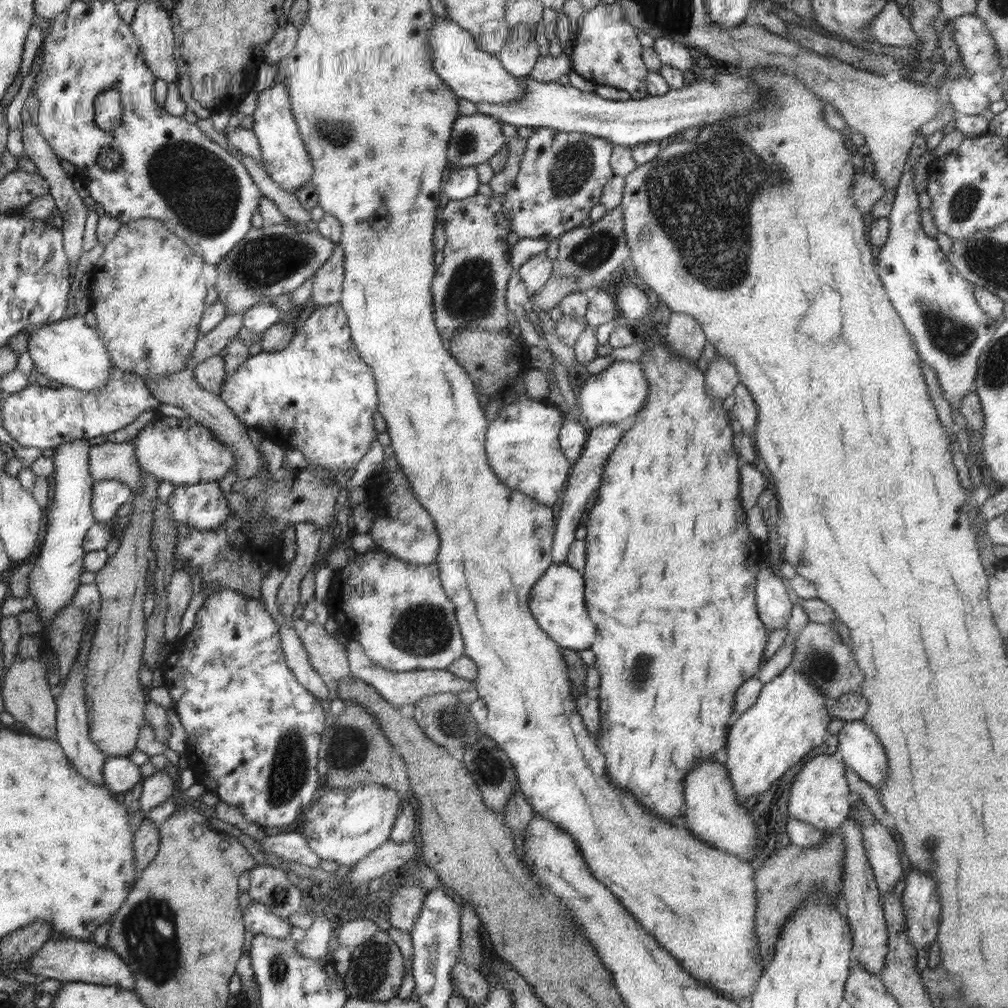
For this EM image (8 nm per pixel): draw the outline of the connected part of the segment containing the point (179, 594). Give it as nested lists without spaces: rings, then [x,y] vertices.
[[[176,567],[168,583],[168,596],[166,598],[167,612],[165,615],[165,639],[172,642],[172,638],[180,632],[180,620],[182,614],[188,608],[188,602],[192,598],[192,582],[190,574],[186,570]]]

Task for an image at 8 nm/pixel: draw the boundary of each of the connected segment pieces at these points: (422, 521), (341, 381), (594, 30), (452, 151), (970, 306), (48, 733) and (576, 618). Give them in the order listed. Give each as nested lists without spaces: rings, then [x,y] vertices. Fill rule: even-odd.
[[[390,452],[387,453],[383,468],[378,473],[384,473],[384,488],[389,492],[384,508],[389,510],[387,518],[376,518],[369,533],[374,538],[376,548],[386,551],[393,557],[410,564],[427,565],[436,563],[440,548],[440,538],[433,516],[419,503],[414,495],[411,483],[404,475],[403,468]]]
[[[338,303],[330,306],[316,306],[314,311],[304,322],[304,325],[295,333],[290,344],[284,350],[279,350],[278,352],[262,351],[256,355],[250,355],[234,374],[227,376],[222,387],[220,387],[219,396],[245,426],[260,432],[264,438],[268,438],[270,441],[281,445],[284,449],[297,448],[297,450],[306,457],[306,461],[310,465],[316,466],[316,468],[330,470],[333,473],[345,473],[350,469],[355,469],[360,460],[362,460],[370,450],[372,441],[378,440],[378,433],[374,428],[373,422],[373,416],[376,411],[378,411],[379,404],[376,388],[378,387],[376,387],[371,368],[361,359],[359,352],[356,350],[356,345],[352,342],[351,330],[348,328],[347,314],[340,306],[340,303]]]
[[[598,3],[583,14],[578,33],[574,34],[576,42],[569,59],[573,71],[596,86],[624,90],[636,100],[646,98],[649,92],[645,78],[649,70],[641,56],[643,47],[637,32],[638,29],[632,25],[632,19],[626,16],[620,4]]]
[[[484,113],[462,115],[454,121],[447,162],[476,167],[488,162],[507,143],[501,121]]]
[[[918,134],[910,149],[907,163],[904,165],[901,177],[896,186],[896,194],[892,210],[887,217],[890,232],[884,246],[876,249],[877,272],[883,282],[890,302],[901,316],[905,327],[912,335],[916,352],[935,373],[944,392],[944,399],[952,406],[958,406],[974,390],[976,375],[979,374],[979,358],[985,346],[992,340],[996,321],[977,303],[973,293],[975,287],[968,282],[940,249],[936,238],[928,236],[922,228],[921,217],[926,212],[919,206],[919,192],[913,181],[915,166],[921,156],[929,150],[927,137]]]
[[[15,656],[13,663],[9,666],[6,677],[3,679],[1,696],[6,712],[25,724],[32,735],[41,736],[45,739],[54,739],[56,725],[58,723],[58,704],[55,700],[55,690],[47,679],[45,664],[39,658],[22,659]]]
[[[553,562],[536,581],[536,584],[532,585],[528,606],[537,620],[538,626],[559,647],[575,651],[590,648],[597,628],[587,612],[583,573],[566,563]]]

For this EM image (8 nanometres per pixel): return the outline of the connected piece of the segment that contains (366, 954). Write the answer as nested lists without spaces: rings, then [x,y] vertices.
[[[384,928],[361,946],[350,949],[352,960],[345,977],[345,991],[349,998],[358,998],[370,1002],[386,1002],[396,997],[404,978],[404,958],[399,950],[400,943],[395,943]]]

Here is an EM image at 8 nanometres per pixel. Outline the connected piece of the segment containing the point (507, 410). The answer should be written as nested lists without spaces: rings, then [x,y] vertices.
[[[518,398],[500,410],[485,436],[488,465],[508,488],[523,492],[540,504],[552,507],[566,486],[572,464],[564,456],[558,436],[565,415],[552,403]]]

